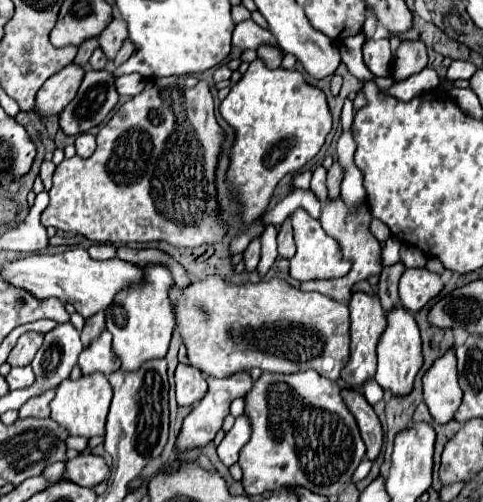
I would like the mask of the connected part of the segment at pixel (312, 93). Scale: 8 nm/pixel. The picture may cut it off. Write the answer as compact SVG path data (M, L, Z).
M254 59L248 71L242 75L242 79L232 85L228 97L220 105L220 115L236 129L236 143L230 153L228 181L238 191L238 199L244 205L242 219L246 223L256 219L266 209L274 187L284 175L296 173L320 151L326 135L332 129L332 113L328 109L326 95L320 87L306 83L304 75L296 69L266 69L264 61L260 59Z

